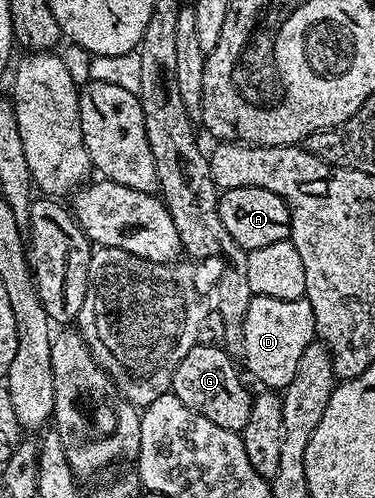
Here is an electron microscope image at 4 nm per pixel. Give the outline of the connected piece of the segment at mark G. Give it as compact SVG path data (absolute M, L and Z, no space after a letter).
M194 346L179 365L176 366L172 393L196 413L216 421L220 429L239 433L248 425L248 413L252 413L252 391L242 384L234 363L230 360L231 352L221 346Z

